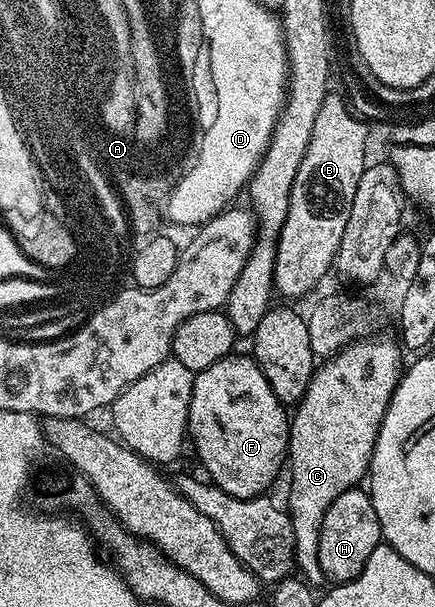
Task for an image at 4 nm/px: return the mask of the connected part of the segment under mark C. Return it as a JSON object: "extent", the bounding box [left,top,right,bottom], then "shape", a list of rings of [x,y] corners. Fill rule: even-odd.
{"extent":[285,335,401,587],"shape":[[[372,335],[364,337],[360,340],[354,341],[352,345],[346,345],[334,357],[328,357],[316,368],[315,374],[311,377],[309,387],[305,391],[302,401],[299,402],[297,408],[294,410],[293,416],[289,421],[289,428],[291,431],[291,443],[289,446],[289,473],[291,469],[291,490],[287,493],[287,505],[285,512],[291,518],[291,526],[293,527],[293,539],[295,540],[295,569],[301,574],[304,581],[312,587],[319,587],[319,584],[324,584],[325,578],[321,571],[321,563],[319,562],[319,540],[321,539],[321,523],[325,511],[329,511],[329,507],[333,503],[333,499],[337,499],[337,495],[341,495],[345,491],[356,488],[360,484],[359,481],[368,476],[371,468],[371,456],[373,455],[373,447],[375,440],[379,434],[379,428],[383,422],[385,411],[391,402],[393,391],[399,385],[399,378],[401,376],[401,365],[399,369],[399,353],[401,354],[401,345],[394,336],[379,337],[380,335]]]}

